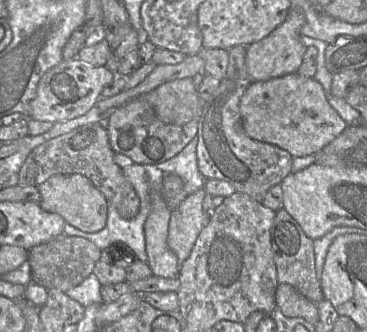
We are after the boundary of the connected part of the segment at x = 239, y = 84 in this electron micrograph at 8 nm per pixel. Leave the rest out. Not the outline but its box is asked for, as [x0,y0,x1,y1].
[197,45,293,203]

